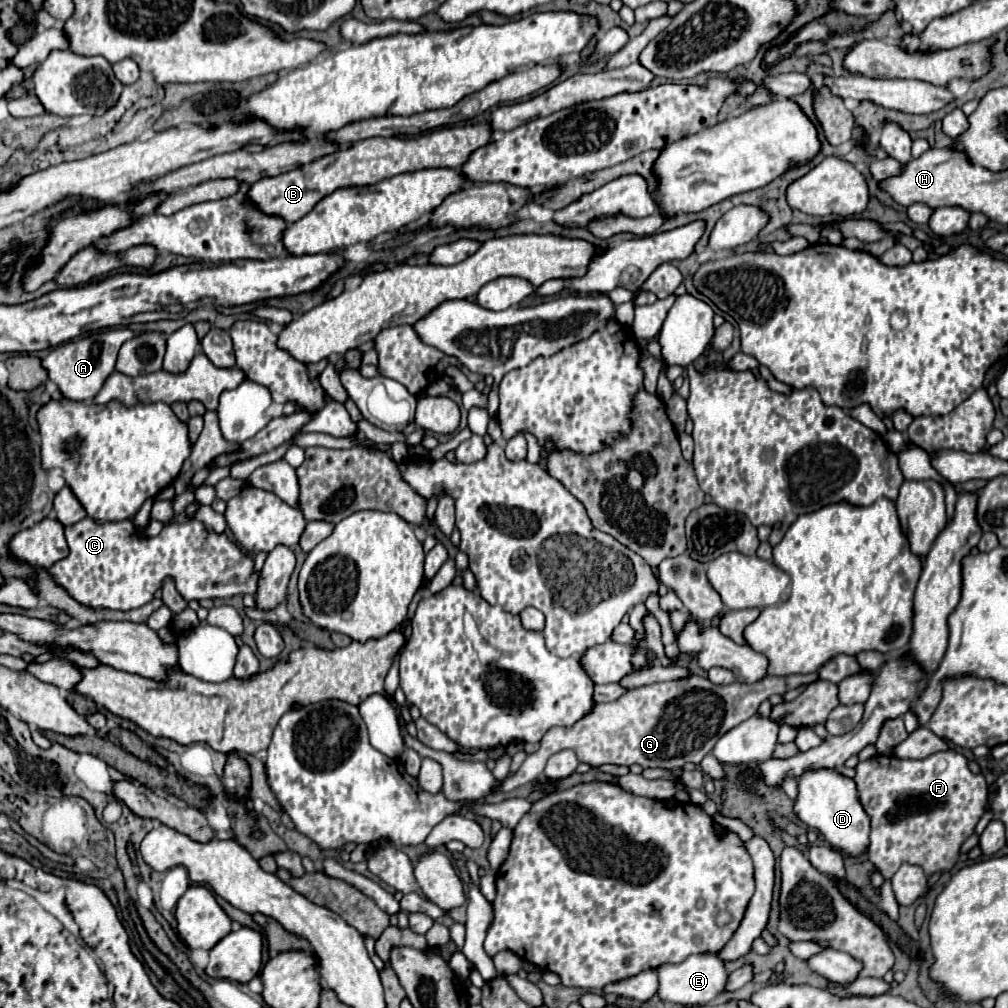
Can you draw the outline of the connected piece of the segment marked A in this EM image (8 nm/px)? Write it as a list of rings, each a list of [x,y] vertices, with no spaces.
[[[111,328],[111,330],[99,330],[91,332],[85,338],[79,338],[77,342],[65,342],[49,352],[47,358],[43,358],[43,368],[49,372],[49,378],[59,386],[65,398],[69,400],[81,400],[91,402],[93,396],[101,390],[107,376],[115,370],[117,352],[123,342],[133,338],[133,332],[127,328]]]

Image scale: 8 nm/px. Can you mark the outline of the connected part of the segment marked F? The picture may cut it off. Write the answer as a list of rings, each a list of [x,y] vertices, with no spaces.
[[[955,750],[937,752],[923,760],[901,760],[893,754],[877,754],[871,760],[859,762],[855,766],[853,782],[857,786],[857,794],[863,806],[867,806],[871,798],[879,798],[879,804],[869,810],[871,844],[867,856],[885,880],[891,880],[891,876],[903,862],[921,866],[927,876],[951,870],[959,858],[961,844],[973,834],[973,828],[983,816],[987,802],[985,776],[973,774],[967,766],[967,758]]]

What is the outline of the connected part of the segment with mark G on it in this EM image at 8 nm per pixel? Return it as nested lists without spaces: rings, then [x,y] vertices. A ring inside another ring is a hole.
[[[817,672],[783,678],[765,676],[755,684],[733,682],[729,686],[717,686],[707,678],[687,676],[627,690],[623,696],[619,696],[619,700],[595,704],[595,708],[591,708],[591,712],[573,726],[551,728],[543,736],[541,748],[529,754],[523,766],[515,774],[501,780],[493,792],[511,792],[517,786],[533,782],[543,774],[549,756],[565,748],[575,750],[581,762],[587,762],[595,768],[601,764],[639,764],[643,768],[681,768],[687,762],[699,764],[701,758],[713,750],[715,742],[725,732],[751,718],[763,700],[773,694],[783,694],[791,688],[811,684],[815,680],[819,680]]]

